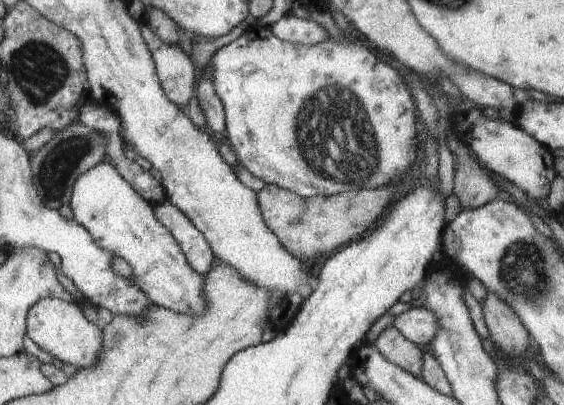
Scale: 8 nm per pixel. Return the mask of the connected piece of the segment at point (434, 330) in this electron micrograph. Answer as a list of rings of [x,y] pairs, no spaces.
[[[413,307],[397,315],[393,324],[407,340],[420,348],[428,349],[438,333],[438,316],[425,307]]]

